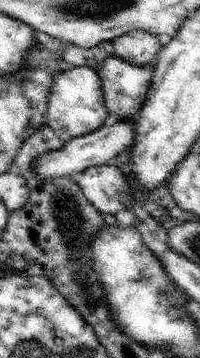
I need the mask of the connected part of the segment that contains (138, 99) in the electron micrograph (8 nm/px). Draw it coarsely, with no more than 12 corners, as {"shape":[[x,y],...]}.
{"shape":[[115,56],[97,72],[111,121],[136,120],[157,62]]}

